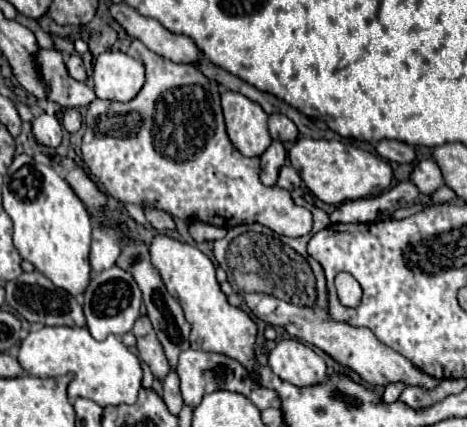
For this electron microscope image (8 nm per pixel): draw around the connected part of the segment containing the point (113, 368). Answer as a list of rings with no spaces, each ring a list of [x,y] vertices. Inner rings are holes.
[[[33,328],[29,336],[21,342],[17,360],[29,376],[37,378],[65,376],[71,372],[73,380],[67,386],[69,400],[75,400],[79,394],[107,394],[107,406],[135,404],[143,378],[139,358],[129,352],[129,348],[117,336],[107,336],[103,342],[99,342],[89,334],[87,328]]]

